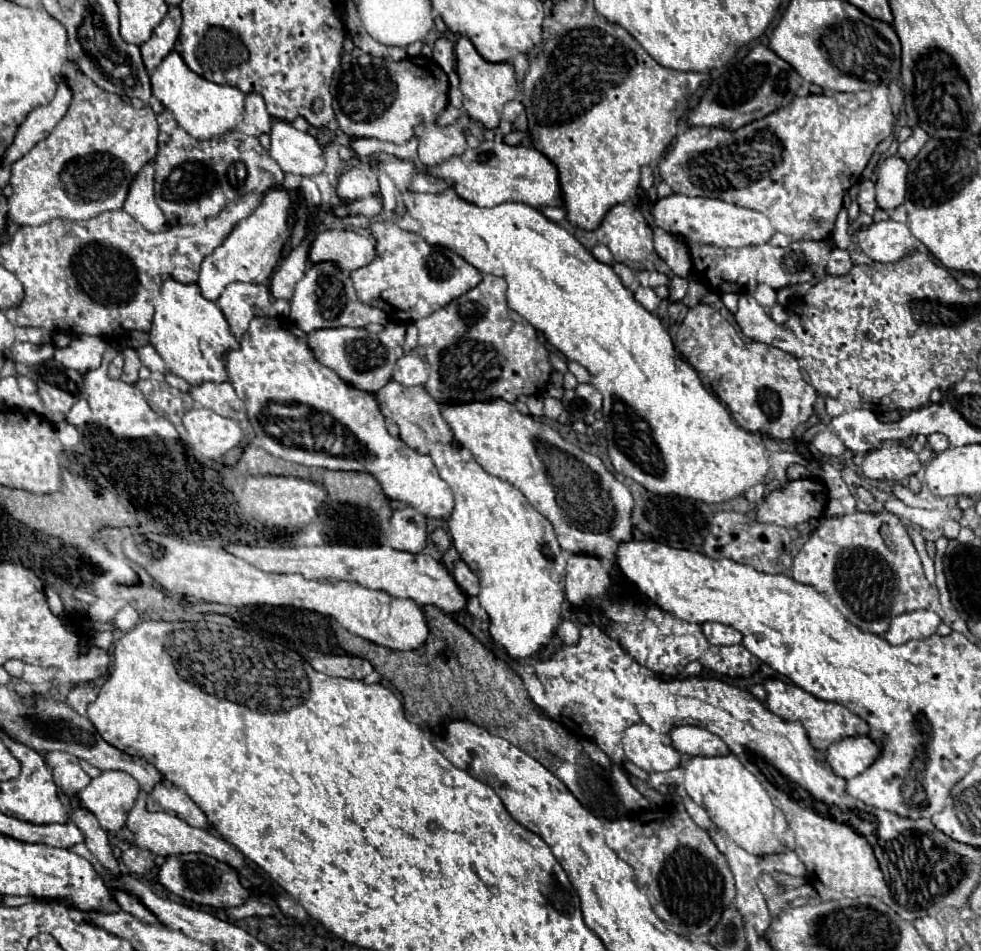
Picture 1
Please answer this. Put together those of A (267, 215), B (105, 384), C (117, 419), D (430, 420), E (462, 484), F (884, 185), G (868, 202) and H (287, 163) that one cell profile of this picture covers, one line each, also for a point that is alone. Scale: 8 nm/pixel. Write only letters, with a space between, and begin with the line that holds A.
A
B C
D
E
F
G
H

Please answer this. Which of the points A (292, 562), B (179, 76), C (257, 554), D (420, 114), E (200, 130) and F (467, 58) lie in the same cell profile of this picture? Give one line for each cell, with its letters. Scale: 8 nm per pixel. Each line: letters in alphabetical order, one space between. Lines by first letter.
A C
B E
D
F

